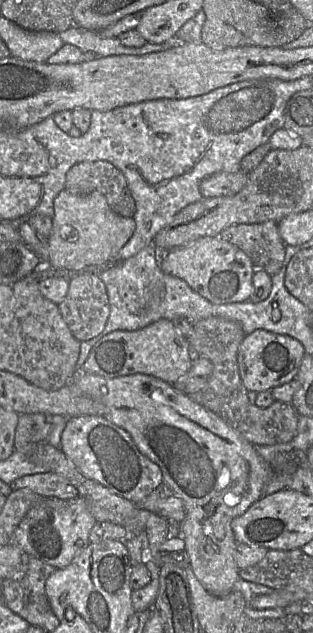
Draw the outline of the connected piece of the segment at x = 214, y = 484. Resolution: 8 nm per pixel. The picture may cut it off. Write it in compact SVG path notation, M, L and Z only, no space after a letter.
M74 373L74 378L69 382L74 383L75 387L81 391L85 396L92 398L94 401L105 406L105 414L100 415L111 421L115 425L126 430L132 437L140 452L156 463L162 471L163 484L168 486L175 495L182 499L186 511L184 520L179 523L179 536L185 541L185 551L190 557L190 566L203 585L203 587L213 596L222 597L233 591L234 585L239 579L239 567L235 560L236 543L233 530L231 528L231 521L246 512L246 510L257 500L259 500L264 493L264 489L272 476L272 468L269 462L265 461L255 450L254 445L240 436L233 428L231 428L220 416L205 408L201 404L192 400L187 394L176 389L172 384L169 384L159 378L146 374L132 374L122 377L106 378L94 374Z

